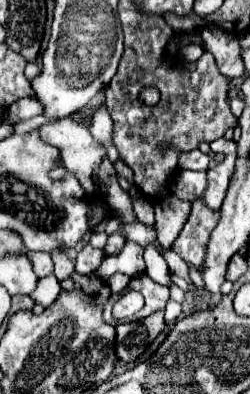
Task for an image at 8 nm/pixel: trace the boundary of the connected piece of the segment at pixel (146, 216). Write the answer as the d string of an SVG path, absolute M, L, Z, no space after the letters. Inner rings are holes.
M134 199L132 205L134 205L134 211L138 215L138 221L152 227L154 225L154 207L148 205L144 199Z

